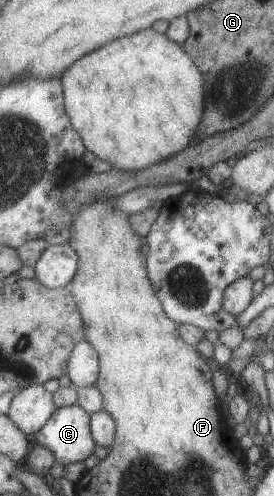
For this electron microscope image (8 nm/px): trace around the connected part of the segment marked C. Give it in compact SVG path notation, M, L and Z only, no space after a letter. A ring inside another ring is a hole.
M77 404L56 407L31 440L32 444L47 448L62 465L88 458L95 444L89 429L89 414Z

